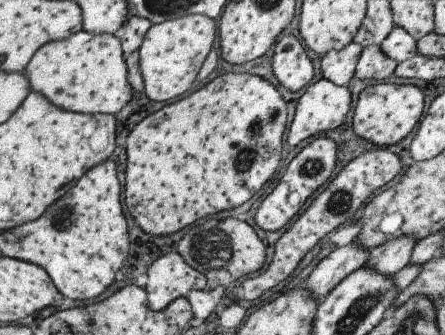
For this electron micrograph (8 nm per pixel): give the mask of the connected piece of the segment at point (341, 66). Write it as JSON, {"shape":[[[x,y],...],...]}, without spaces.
{"shape":[[[354,42],[345,46],[341,51],[329,50],[321,58],[322,76],[339,87],[348,86],[355,76],[357,62],[363,46]]]}

